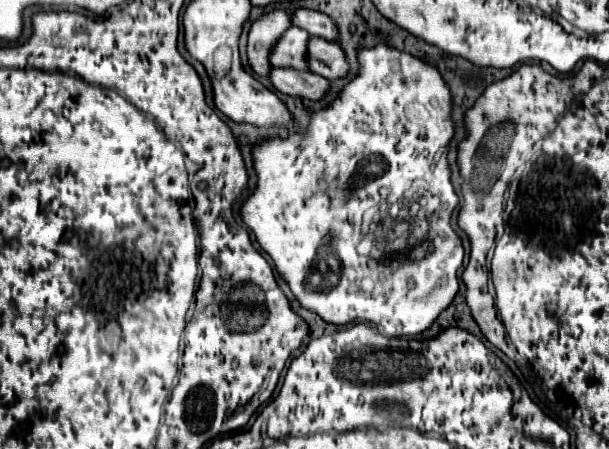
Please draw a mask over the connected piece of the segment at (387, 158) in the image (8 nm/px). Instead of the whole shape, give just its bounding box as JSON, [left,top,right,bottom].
[240,45,464,337]

